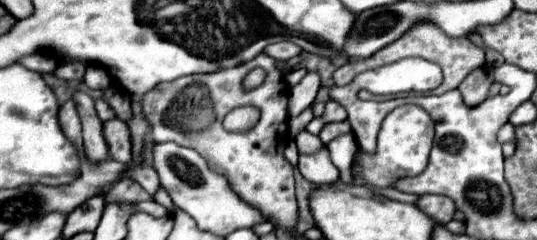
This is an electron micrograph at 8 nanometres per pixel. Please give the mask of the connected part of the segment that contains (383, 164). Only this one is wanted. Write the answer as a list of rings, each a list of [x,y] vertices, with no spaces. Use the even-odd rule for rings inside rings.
[[[416,105],[398,107],[382,121],[382,129],[378,133],[378,147],[374,155],[360,151],[360,155],[352,163],[352,175],[356,181],[362,179],[364,183],[370,183],[380,189],[394,187],[398,179],[416,177],[426,169],[428,155],[432,149],[432,139],[434,139],[434,123],[422,107]]]

